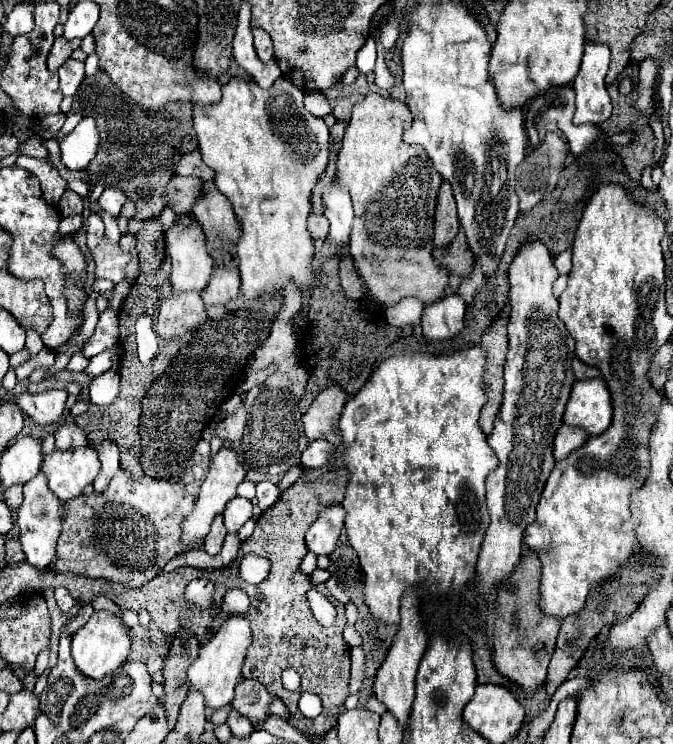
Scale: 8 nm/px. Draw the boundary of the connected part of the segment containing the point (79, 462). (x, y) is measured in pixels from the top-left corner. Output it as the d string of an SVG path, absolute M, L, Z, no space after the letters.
M82 446L76 450L54 450L42 462L42 472L48 476L50 490L62 500L68 502L84 492L88 484L100 472L100 460L94 448Z

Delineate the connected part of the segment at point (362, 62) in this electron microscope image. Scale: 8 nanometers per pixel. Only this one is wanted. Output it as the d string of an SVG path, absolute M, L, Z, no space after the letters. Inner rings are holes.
M368 38L366 44L362 46L362 50L358 52L356 68L358 68L362 74L368 74L368 72L374 70L374 64L376 64L376 44L374 44L374 38Z

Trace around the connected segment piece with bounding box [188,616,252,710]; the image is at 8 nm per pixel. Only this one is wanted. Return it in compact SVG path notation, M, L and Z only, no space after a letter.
M232 616L222 624L218 634L200 648L198 658L188 668L188 682L190 682L192 690L198 690L204 694L206 706L216 710L216 708L222 708L232 702L234 688L242 678L240 668L242 668L246 650L250 646L250 640L252 640L250 638L250 622L244 620L244 616Z

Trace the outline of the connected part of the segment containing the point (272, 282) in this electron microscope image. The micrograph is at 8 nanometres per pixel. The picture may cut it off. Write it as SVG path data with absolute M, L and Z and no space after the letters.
M230 78L222 86L222 94L218 104L194 104L194 130L202 160L216 172L214 182L234 206L242 228L242 240L237 245L242 278L240 292L246 300L258 300L262 296L274 298L288 282L294 282L298 290L306 294L314 280L314 240L306 230L306 218L312 212L312 190L328 164L330 130L322 118L306 112L302 104L304 92L290 84L290 80L278 78L272 88L262 90L248 78Z

